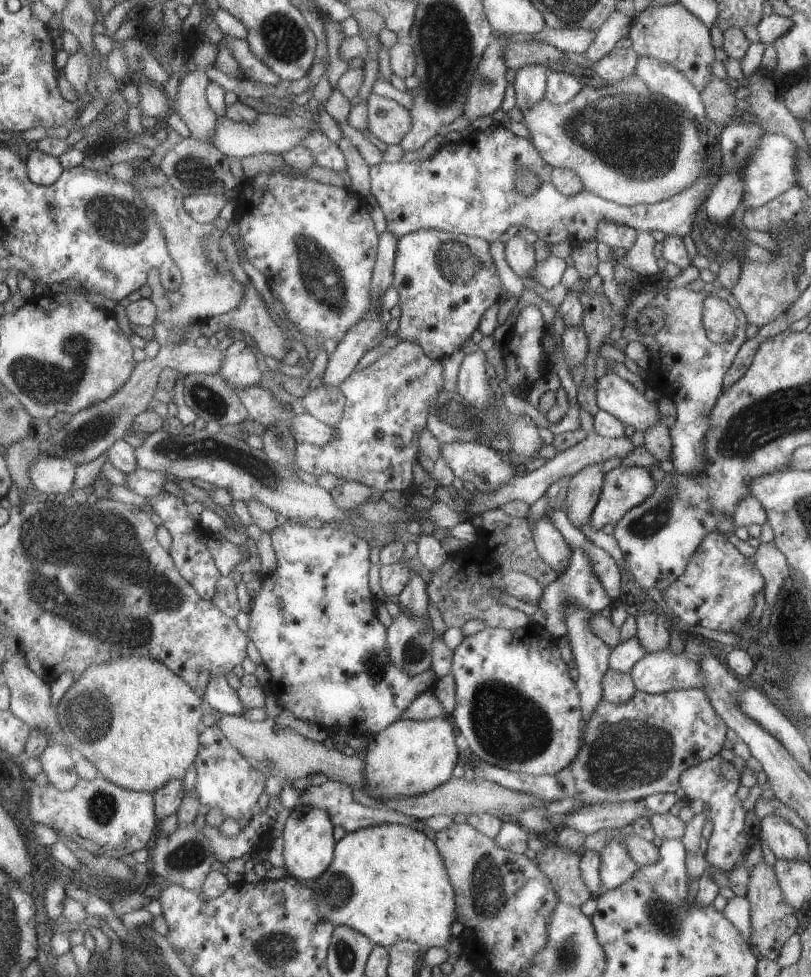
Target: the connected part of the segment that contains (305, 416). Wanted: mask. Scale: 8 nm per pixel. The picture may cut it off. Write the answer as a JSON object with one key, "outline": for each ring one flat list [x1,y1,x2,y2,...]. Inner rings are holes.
{"outline":[[301,413,292,420,292,436,295,444,309,443,320,447,332,441,336,430,334,426,313,418,309,413]]}

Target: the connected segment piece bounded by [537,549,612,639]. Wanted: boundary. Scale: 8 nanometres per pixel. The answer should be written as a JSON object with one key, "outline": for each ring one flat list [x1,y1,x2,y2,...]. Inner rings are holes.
{"outline":[[573,549,570,552,568,567,553,582,543,586,542,595,537,606,545,614,543,628,549,634,560,639,564,636,564,610,567,605,577,605,579,608,590,610,592,613,606,613,612,604,612,600,603,590,599,579,594,575,589,557,581,549]]}

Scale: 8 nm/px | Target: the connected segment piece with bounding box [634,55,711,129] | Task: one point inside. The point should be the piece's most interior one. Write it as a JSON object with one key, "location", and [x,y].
{"location":[659,78]}

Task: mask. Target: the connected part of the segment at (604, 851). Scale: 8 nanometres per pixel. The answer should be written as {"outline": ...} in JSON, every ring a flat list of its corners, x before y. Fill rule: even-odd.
{"outline":[[611,829,610,841,600,850,600,894,631,878,638,866,630,859,620,841,621,830]]}

